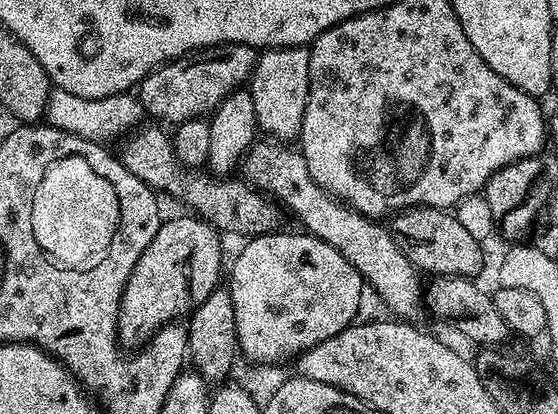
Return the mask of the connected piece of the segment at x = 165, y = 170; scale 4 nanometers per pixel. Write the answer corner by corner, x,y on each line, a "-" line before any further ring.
143,128
133,131
123,141
124,149
119,149
118,155
121,162
135,176
142,178
142,182
146,182
149,188
160,194
169,192
174,199
181,200
188,207
185,209
191,210
200,219
208,221
213,228
224,234
241,232
244,238
251,238
281,227
281,209
277,201
265,195
259,187
243,179
240,181
232,180
236,178
221,178
211,171
197,170
195,167
181,164
176,159
172,136
169,133
164,133
160,128

